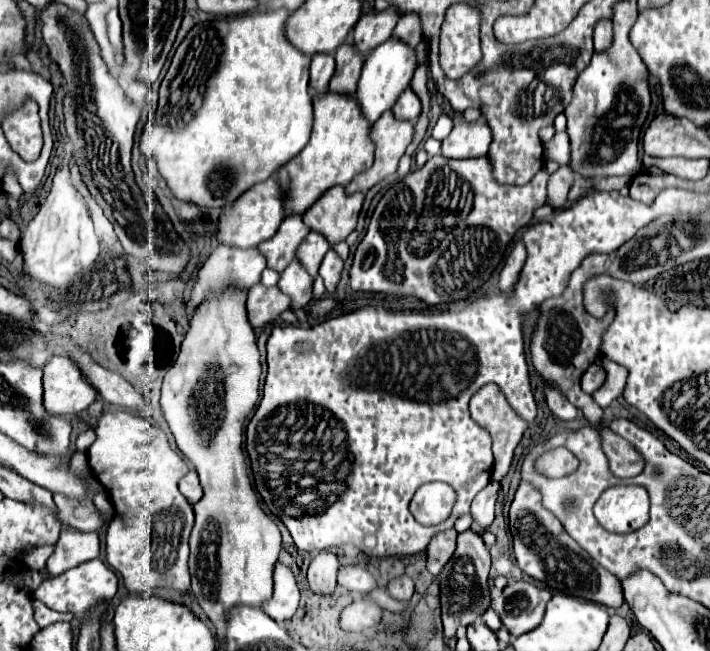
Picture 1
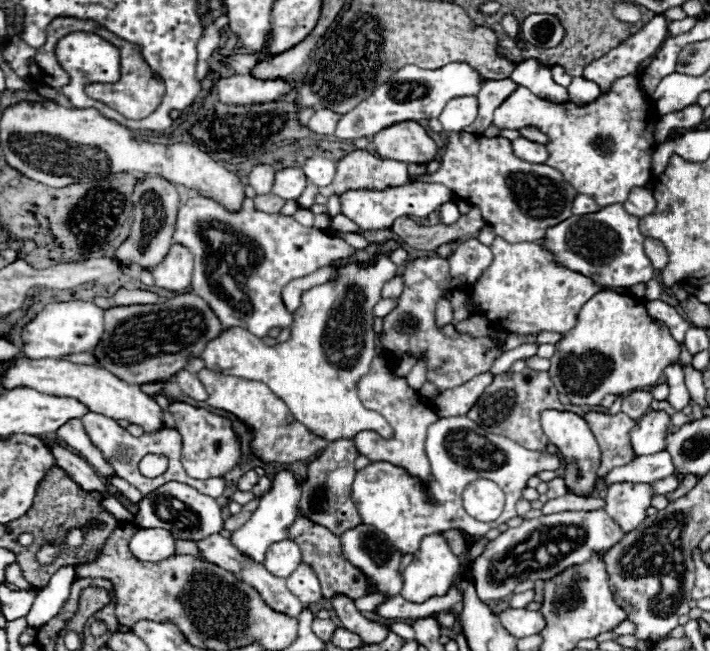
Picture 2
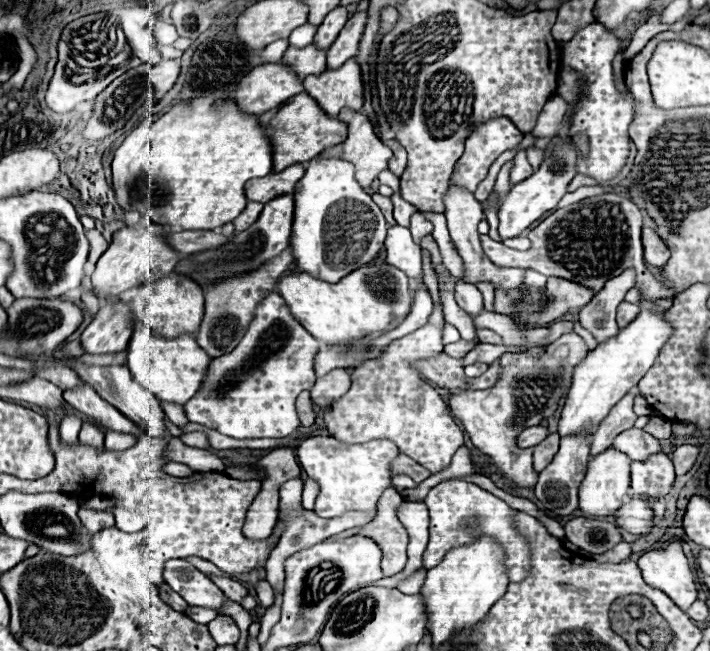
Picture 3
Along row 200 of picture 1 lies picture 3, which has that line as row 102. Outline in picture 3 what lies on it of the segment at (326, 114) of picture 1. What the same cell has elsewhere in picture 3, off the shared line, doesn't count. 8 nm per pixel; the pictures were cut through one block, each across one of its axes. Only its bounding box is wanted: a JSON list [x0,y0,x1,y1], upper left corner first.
[260,92,348,172]

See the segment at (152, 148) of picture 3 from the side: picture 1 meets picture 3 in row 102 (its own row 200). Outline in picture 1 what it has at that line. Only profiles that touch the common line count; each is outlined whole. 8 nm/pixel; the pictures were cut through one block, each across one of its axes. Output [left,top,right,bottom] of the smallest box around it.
[140,8,312,208]

